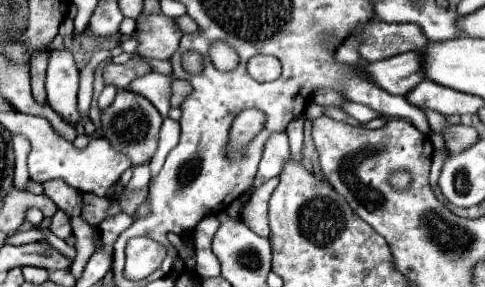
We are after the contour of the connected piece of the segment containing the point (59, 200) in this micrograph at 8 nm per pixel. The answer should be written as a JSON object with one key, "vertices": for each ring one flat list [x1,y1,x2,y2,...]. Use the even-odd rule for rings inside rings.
{"vertices":[[46,181,44,185,44,195,48,195,58,209,62,209,66,215,70,217,78,217,80,209,82,209,82,195,78,191,72,191,72,187,68,187,66,183,56,181]]}

